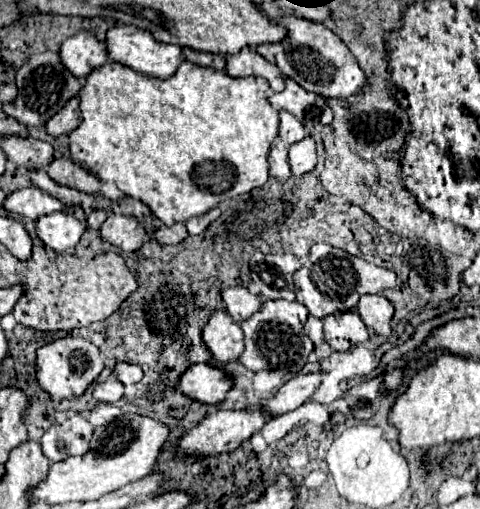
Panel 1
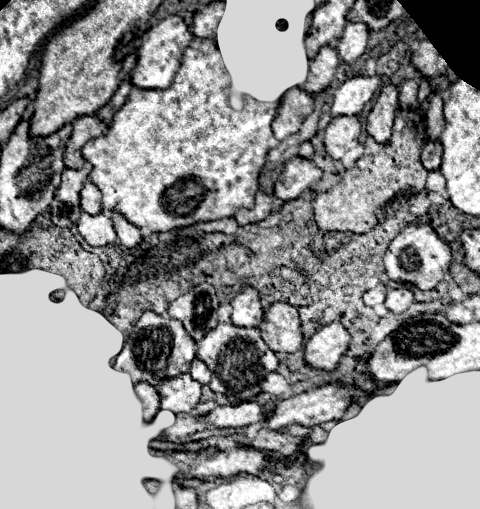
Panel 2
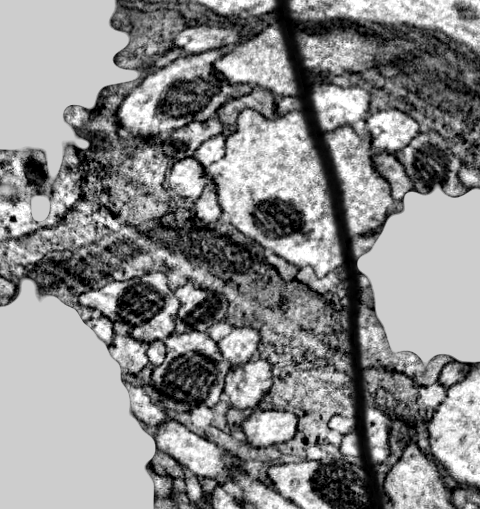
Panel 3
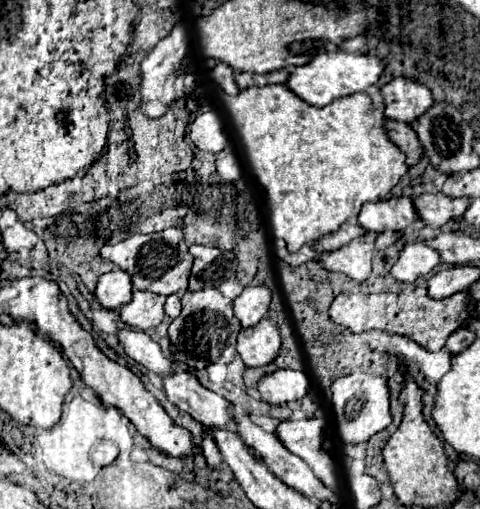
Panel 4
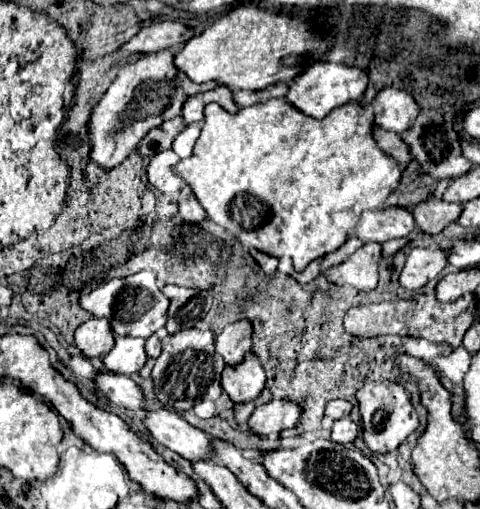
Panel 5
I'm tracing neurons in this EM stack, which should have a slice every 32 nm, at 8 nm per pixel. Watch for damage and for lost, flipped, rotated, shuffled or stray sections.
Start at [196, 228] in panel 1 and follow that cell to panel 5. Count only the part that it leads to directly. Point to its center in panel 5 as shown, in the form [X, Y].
[269, 265]

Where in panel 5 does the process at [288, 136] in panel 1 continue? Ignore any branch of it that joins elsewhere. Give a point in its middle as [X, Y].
[184, 145]

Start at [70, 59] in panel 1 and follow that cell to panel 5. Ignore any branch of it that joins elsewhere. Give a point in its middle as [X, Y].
[396, 111]

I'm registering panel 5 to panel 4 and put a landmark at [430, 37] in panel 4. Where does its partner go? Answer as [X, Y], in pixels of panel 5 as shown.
[411, 43]

